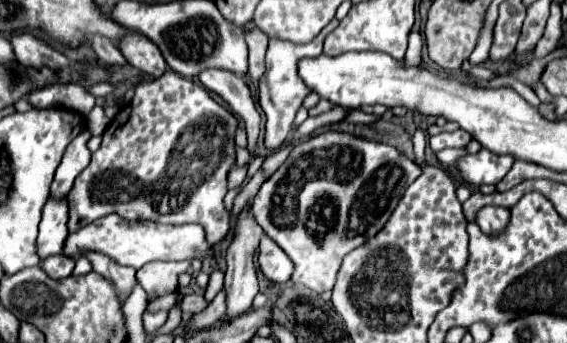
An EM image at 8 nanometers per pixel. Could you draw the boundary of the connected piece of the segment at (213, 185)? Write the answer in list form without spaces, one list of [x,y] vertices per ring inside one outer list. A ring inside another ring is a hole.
[[[165,71],[159,79],[139,83],[135,97],[119,109],[115,119],[107,125],[103,133],[101,147],[93,153],[91,163],[79,177],[75,179],[73,189],[67,195],[69,201],[69,233],[93,223],[99,217],[117,213],[127,221],[149,219],[157,223],[199,223],[205,227],[207,241],[215,245],[221,241],[229,229],[229,213],[223,207],[223,197],[227,193],[225,179],[227,171],[235,163],[235,129],[237,117],[219,105],[205,87],[181,77],[175,71]],[[189,135],[189,141],[181,141],[181,137]]]

